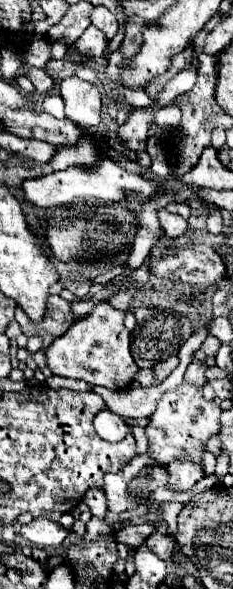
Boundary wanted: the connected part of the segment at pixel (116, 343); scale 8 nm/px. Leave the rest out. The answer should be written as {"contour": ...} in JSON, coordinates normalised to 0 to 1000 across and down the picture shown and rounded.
{"contour":[[[425,514],[399,531],[339,542],[270,572],[236,576],[202,593],[202,623],[227,637],[373,647],[382,654],[442,654],[476,664],[528,664],[571,647],[597,623],[554,596],[554,562],[528,552],[536,531],[459,514]]]}

